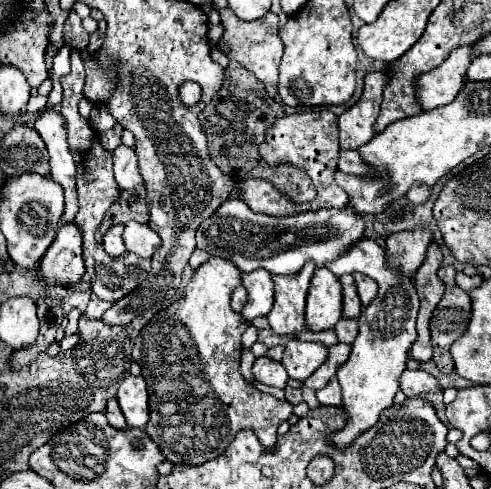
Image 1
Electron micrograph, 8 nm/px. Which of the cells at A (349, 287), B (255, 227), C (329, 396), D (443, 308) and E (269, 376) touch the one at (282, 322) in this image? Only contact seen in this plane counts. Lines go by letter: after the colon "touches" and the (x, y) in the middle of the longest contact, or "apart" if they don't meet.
A: apart
B: touches (299, 270)
C: apart
D: apart
E: apart

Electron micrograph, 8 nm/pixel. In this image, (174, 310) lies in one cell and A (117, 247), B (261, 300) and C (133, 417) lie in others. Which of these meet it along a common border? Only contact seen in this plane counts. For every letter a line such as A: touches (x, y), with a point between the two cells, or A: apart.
A: apart
B: touches (243, 318)
C: touches (148, 399)

